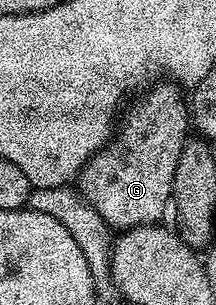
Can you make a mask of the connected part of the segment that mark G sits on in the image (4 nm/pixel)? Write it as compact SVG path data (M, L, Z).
M156 82L144 99L122 112L123 120L121 115L111 140L77 176L79 195L116 232L158 224L162 220L159 218L169 211L177 157L181 157L181 149L189 138L189 103L184 92L182 95L178 90L182 91L174 82Z

